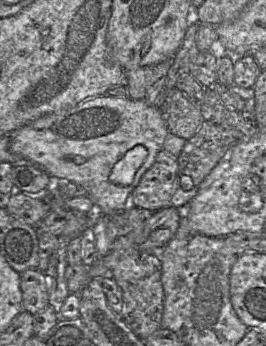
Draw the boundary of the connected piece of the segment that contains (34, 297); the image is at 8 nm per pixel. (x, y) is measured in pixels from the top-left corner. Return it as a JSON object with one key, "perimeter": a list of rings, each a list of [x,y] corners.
{"perimeter":[[[27,269],[20,273],[23,310],[31,314],[48,306],[48,280],[38,269]]]}

